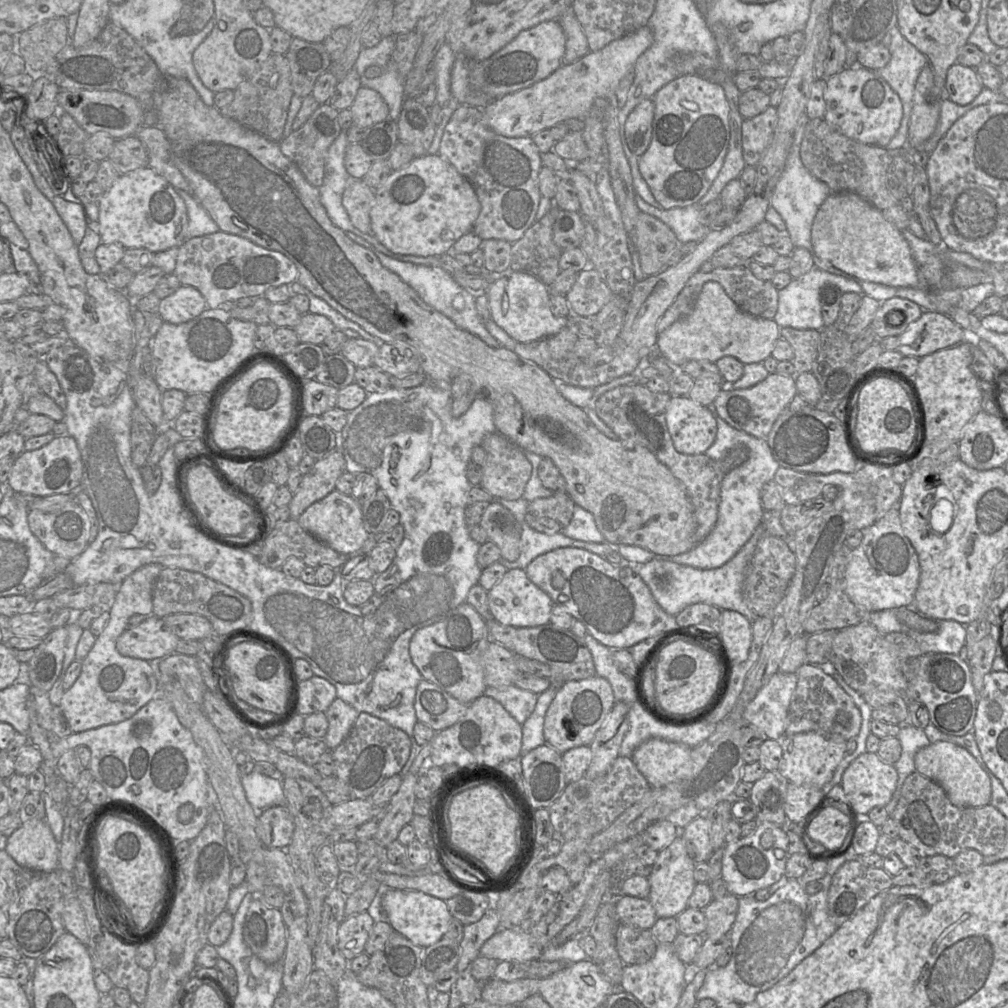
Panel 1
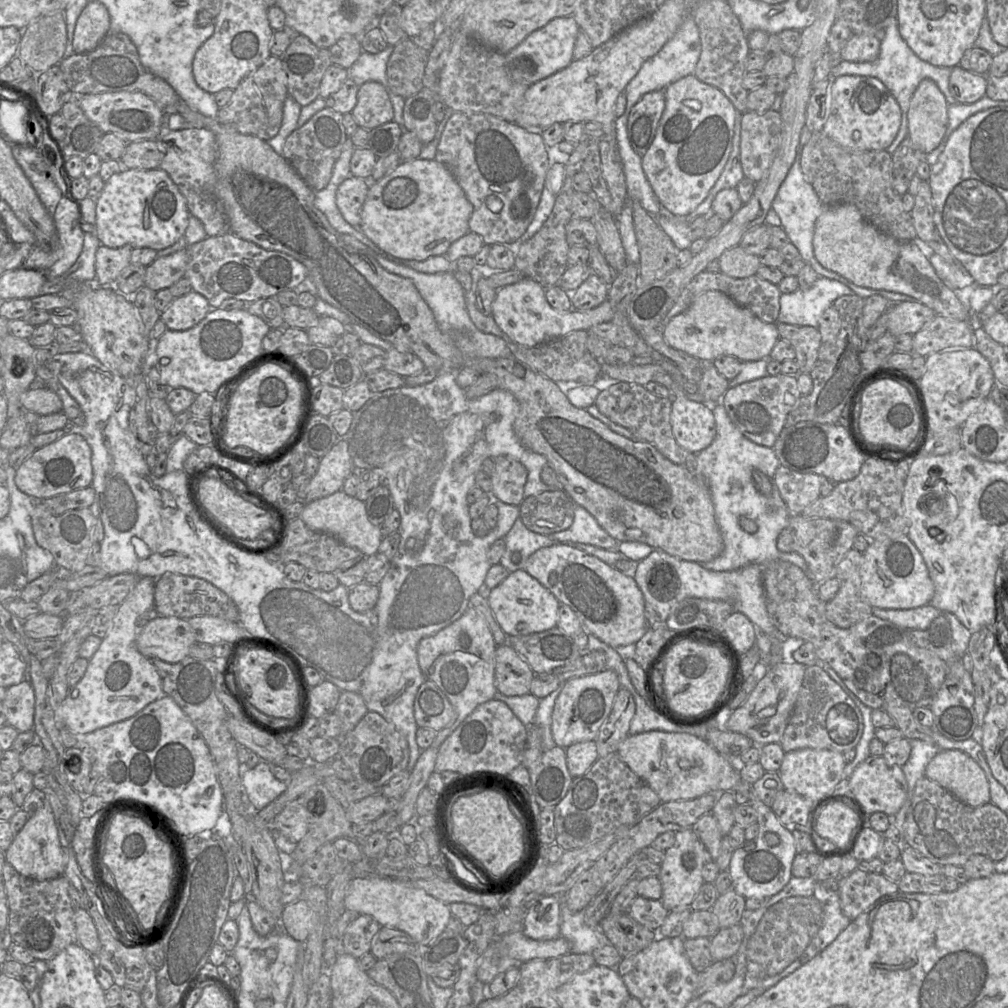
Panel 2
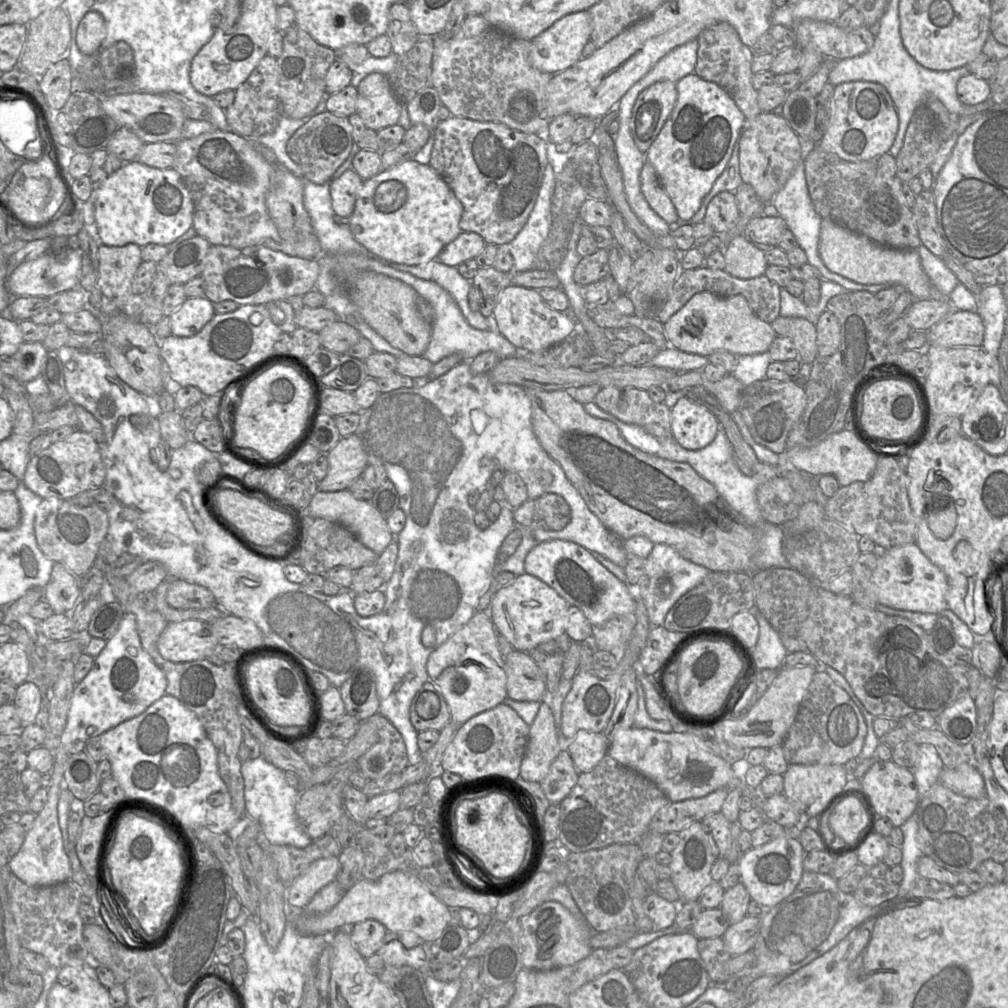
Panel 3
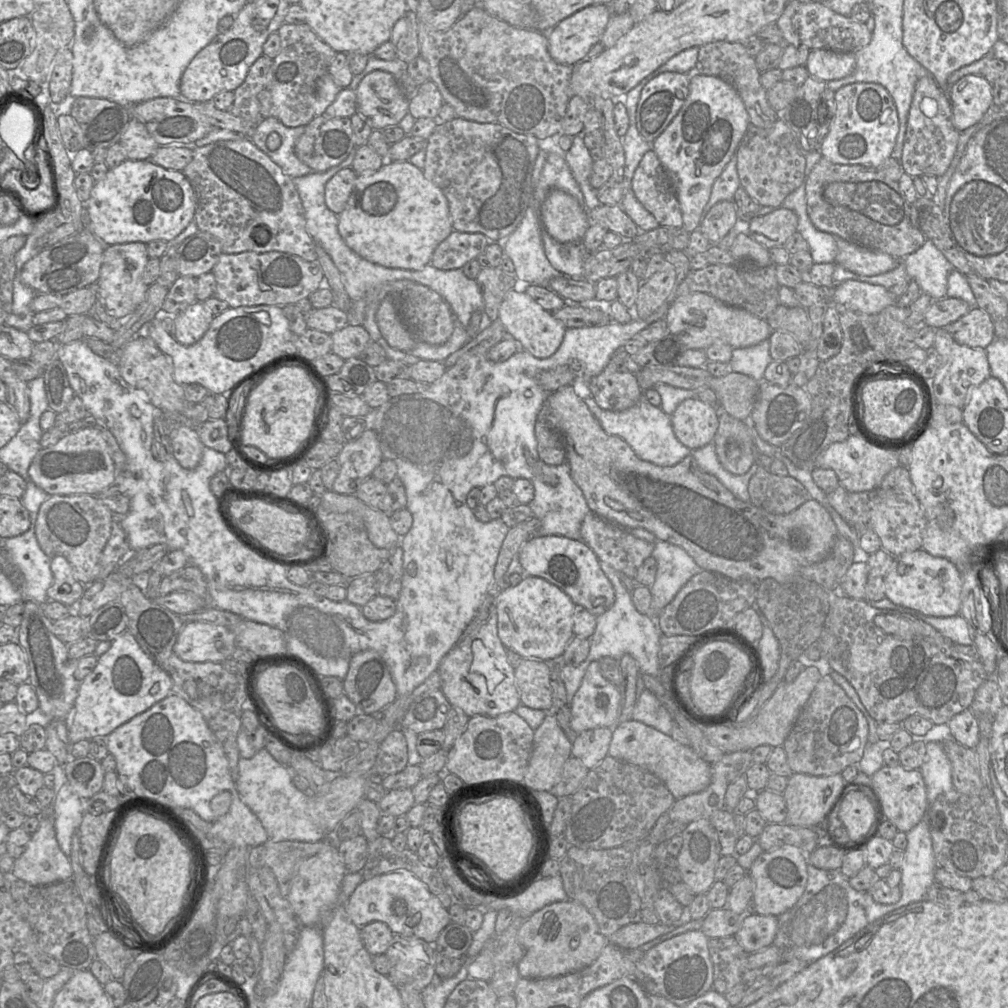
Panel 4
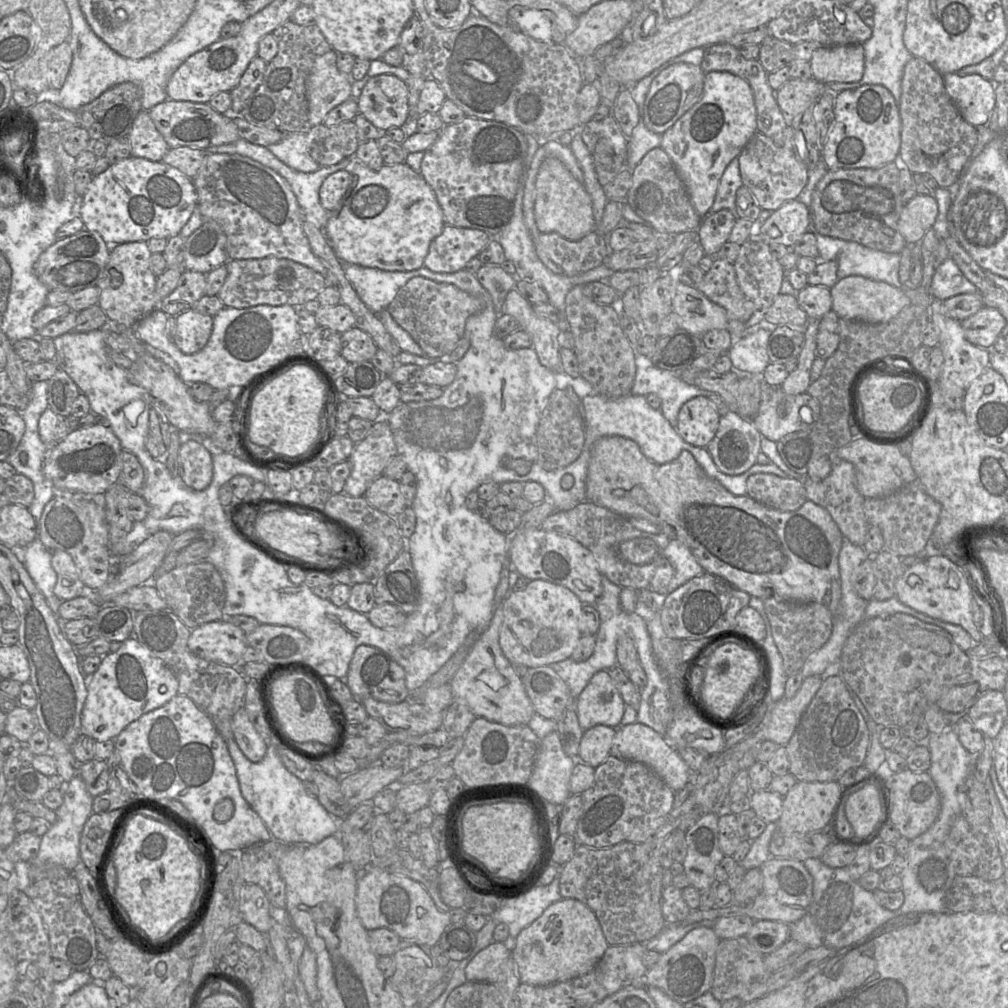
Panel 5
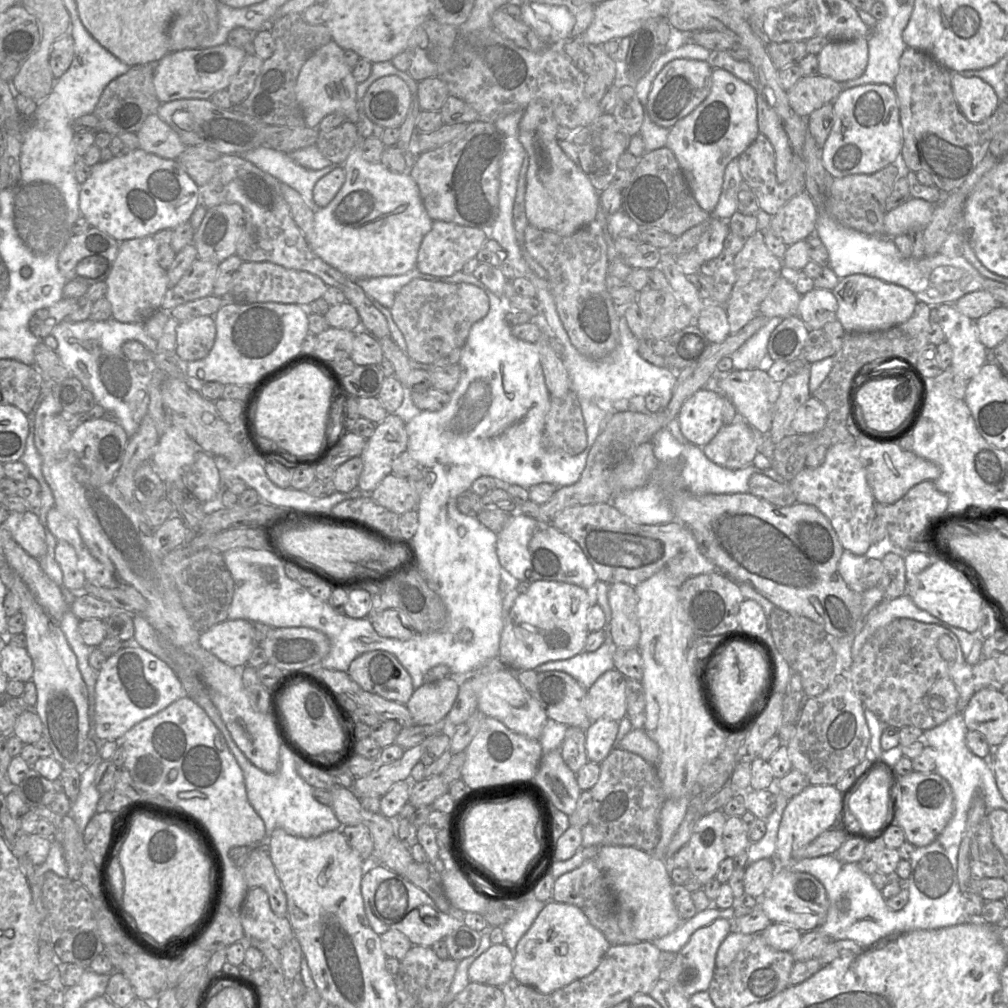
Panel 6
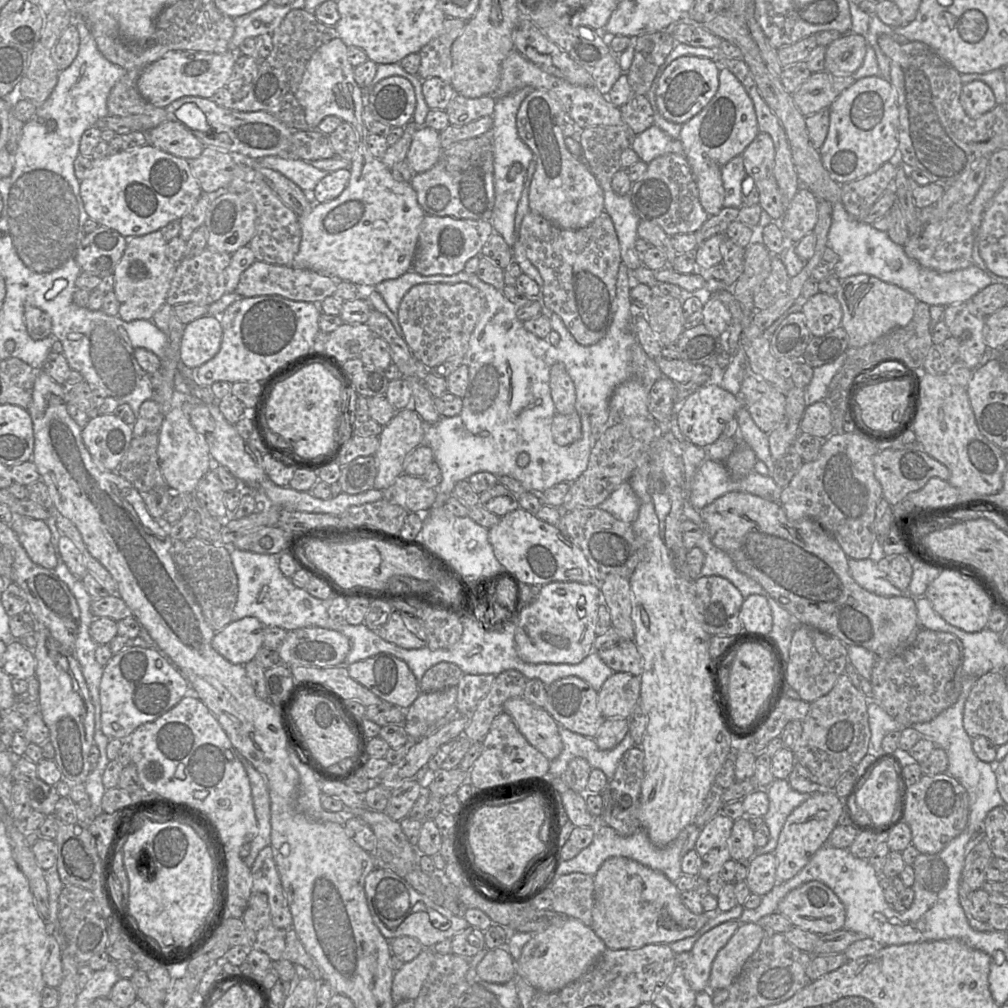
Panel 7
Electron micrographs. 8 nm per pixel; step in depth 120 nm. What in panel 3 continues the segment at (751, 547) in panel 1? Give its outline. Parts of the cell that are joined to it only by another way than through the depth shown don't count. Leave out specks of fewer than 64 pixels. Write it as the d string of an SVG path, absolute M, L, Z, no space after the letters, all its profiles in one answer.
M654 544L646 558L644 574L632 587L647 609L649 621L653 626L662 626L667 613L673 605L688 591L703 582L711 571L682 557L673 547L667 544Z

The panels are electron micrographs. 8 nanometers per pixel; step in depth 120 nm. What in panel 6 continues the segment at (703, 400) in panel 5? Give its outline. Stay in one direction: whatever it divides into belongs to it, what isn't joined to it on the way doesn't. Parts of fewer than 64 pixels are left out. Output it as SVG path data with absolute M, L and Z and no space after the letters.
M705 388L684 402L677 419L689 443L703 447L716 436L724 425L723 404L723 394Z

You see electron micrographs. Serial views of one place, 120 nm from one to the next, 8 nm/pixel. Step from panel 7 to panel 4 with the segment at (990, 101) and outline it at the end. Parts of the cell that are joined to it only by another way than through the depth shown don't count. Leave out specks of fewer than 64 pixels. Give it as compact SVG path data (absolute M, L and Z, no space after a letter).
M965 75L947 91L952 104L953 125L959 132L978 123L993 105L992 84L982 75Z

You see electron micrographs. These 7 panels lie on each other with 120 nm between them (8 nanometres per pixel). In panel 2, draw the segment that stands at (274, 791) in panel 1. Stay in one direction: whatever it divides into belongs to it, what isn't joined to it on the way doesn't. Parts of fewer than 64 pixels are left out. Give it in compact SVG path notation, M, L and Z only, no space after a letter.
M265 761L242 774L242 785L248 801L257 811L265 808L288 787L272 774L270 764Z

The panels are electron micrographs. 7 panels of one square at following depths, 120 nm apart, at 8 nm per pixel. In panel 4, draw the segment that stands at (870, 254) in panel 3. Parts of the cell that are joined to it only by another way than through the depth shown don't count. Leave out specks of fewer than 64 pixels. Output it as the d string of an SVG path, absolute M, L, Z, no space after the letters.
M840 237L836 239L838 251L835 263L855 274L876 276L894 269L900 262L900 259L889 254L866 248Z

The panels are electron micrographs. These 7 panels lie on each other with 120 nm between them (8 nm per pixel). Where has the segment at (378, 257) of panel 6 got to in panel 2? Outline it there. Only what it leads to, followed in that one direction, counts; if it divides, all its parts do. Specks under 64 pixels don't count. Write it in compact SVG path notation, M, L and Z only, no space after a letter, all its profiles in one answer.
M416 158L411 161L403 161L395 170L385 175L376 182L370 182L366 200L361 211L361 224L359 229L379 248L392 256L403 260L424 261L433 256L444 256L449 247L458 239L467 234L469 230L469 220L473 213L473 205L467 199L465 192L453 176L453 174L440 162Z

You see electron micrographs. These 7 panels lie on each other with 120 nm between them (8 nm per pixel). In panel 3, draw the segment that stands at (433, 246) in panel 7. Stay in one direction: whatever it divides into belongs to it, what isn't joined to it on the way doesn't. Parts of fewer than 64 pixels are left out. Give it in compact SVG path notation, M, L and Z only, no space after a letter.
M462 231L438 255L438 260L451 267L457 267L462 262L475 259L484 249L486 242L477 233Z

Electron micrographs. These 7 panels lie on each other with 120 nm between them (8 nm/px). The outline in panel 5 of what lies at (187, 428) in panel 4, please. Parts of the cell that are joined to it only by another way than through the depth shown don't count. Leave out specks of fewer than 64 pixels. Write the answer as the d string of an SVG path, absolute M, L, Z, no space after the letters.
M185 440L179 450L180 473L184 484L197 491L206 489L213 478L213 455L200 442Z

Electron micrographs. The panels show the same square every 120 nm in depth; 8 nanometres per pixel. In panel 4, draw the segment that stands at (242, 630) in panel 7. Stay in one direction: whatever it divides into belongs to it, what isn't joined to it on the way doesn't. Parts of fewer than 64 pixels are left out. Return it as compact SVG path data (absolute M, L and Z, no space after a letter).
M187 622L173 646L174 653L186 662L222 663L236 648L231 629L208 622Z

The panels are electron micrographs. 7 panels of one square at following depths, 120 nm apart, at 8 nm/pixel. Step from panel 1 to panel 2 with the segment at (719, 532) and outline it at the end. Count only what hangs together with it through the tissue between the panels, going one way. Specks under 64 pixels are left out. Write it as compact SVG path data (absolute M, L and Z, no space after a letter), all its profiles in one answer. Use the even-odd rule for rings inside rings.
M721 402L712 404L712 412L716 422L716 435L707 448L696 454L696 461L710 490L724 549L713 560L700 564L708 570L722 572L738 570L749 564L782 560L795 564L807 573L807 563L800 554L781 552L777 548L778 536L790 519L790 512L780 497L779 490L764 496L756 490L751 481L754 469L760 470L770 479L774 477L780 466L774 450L746 438L733 424ZM742 516L752 519L757 524L755 533L748 533L742 529L739 524Z

